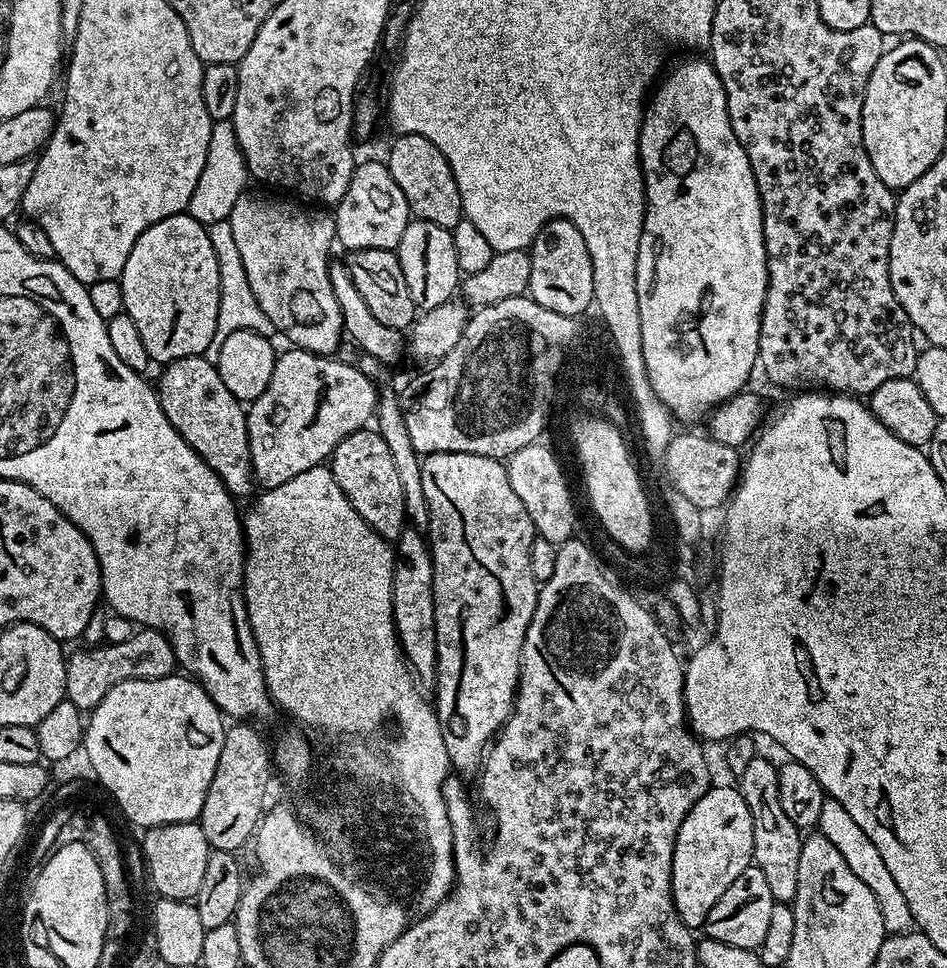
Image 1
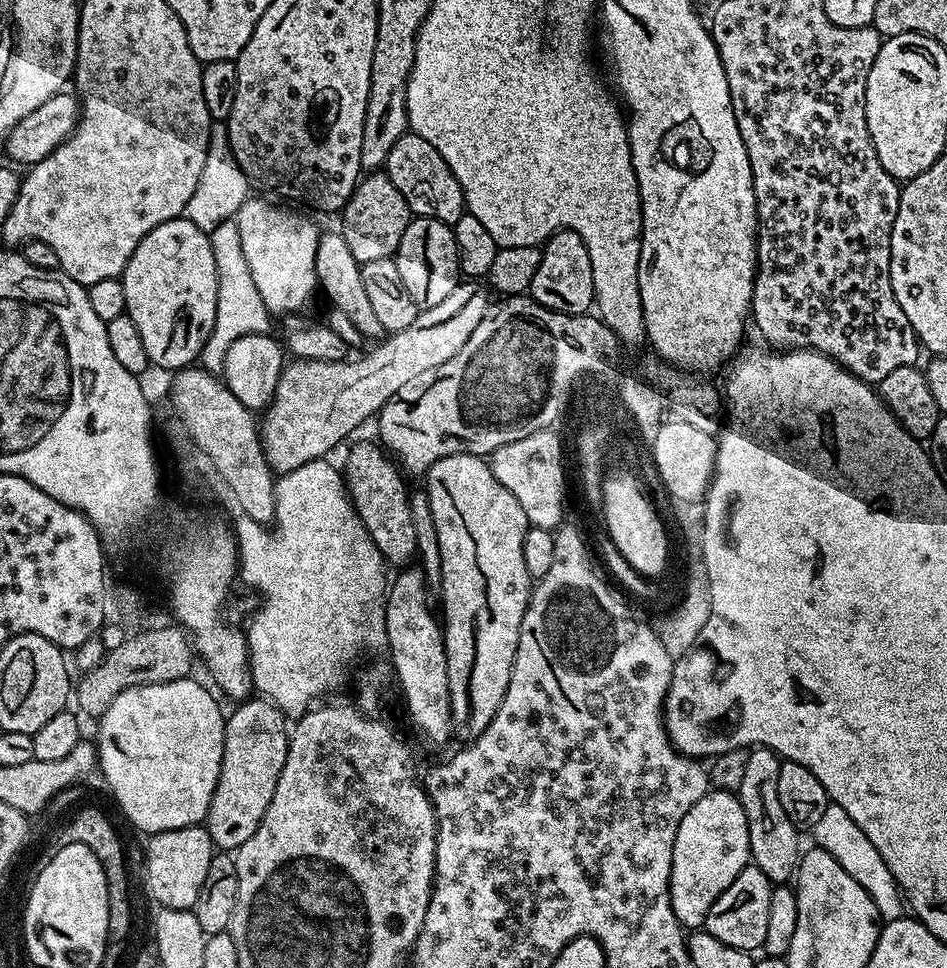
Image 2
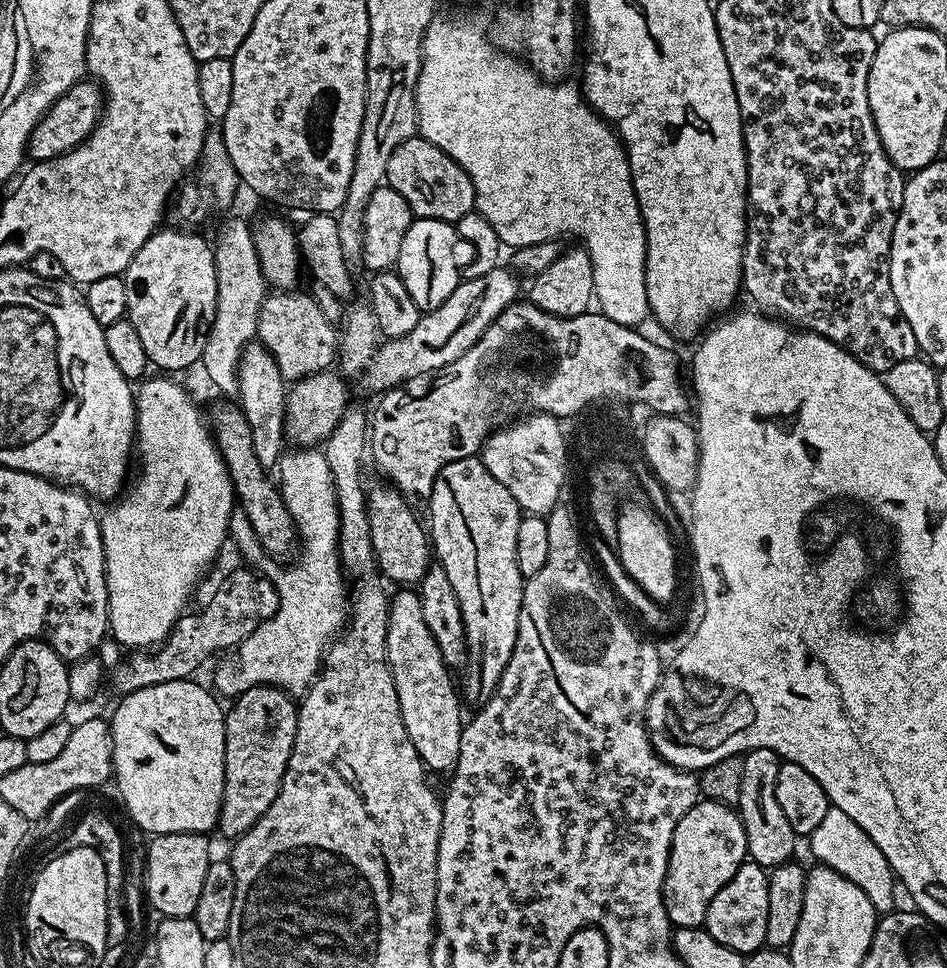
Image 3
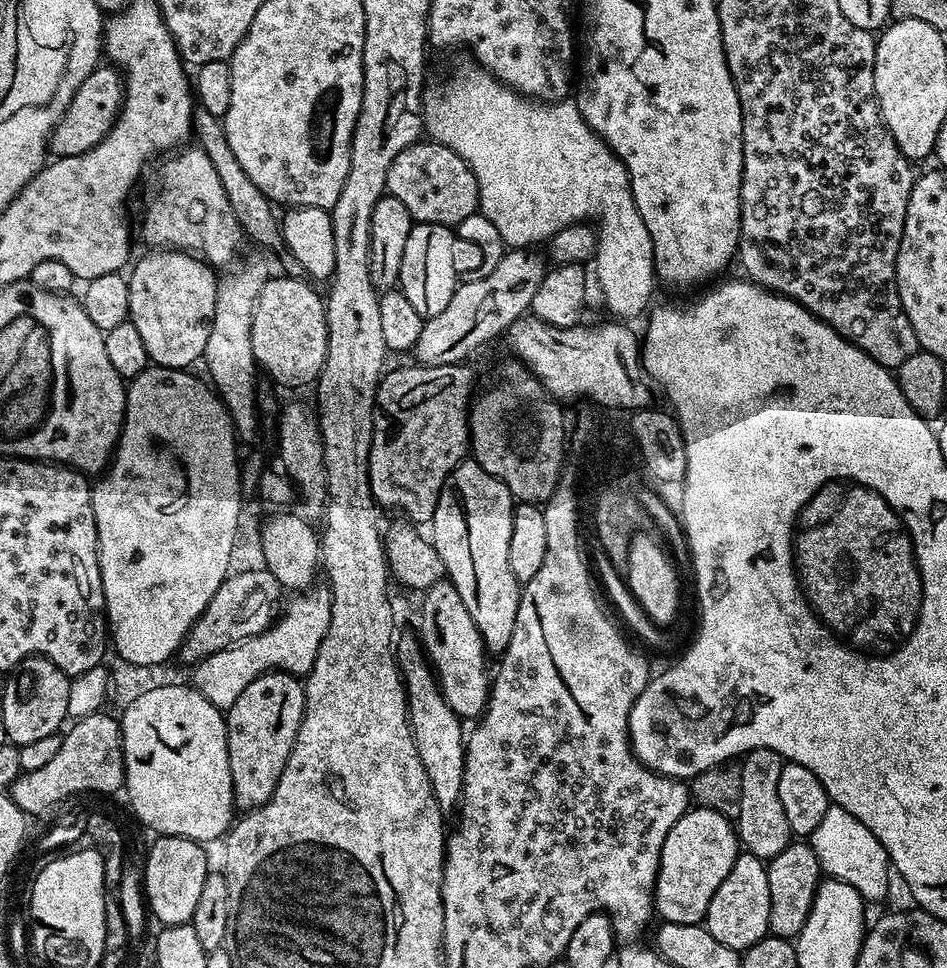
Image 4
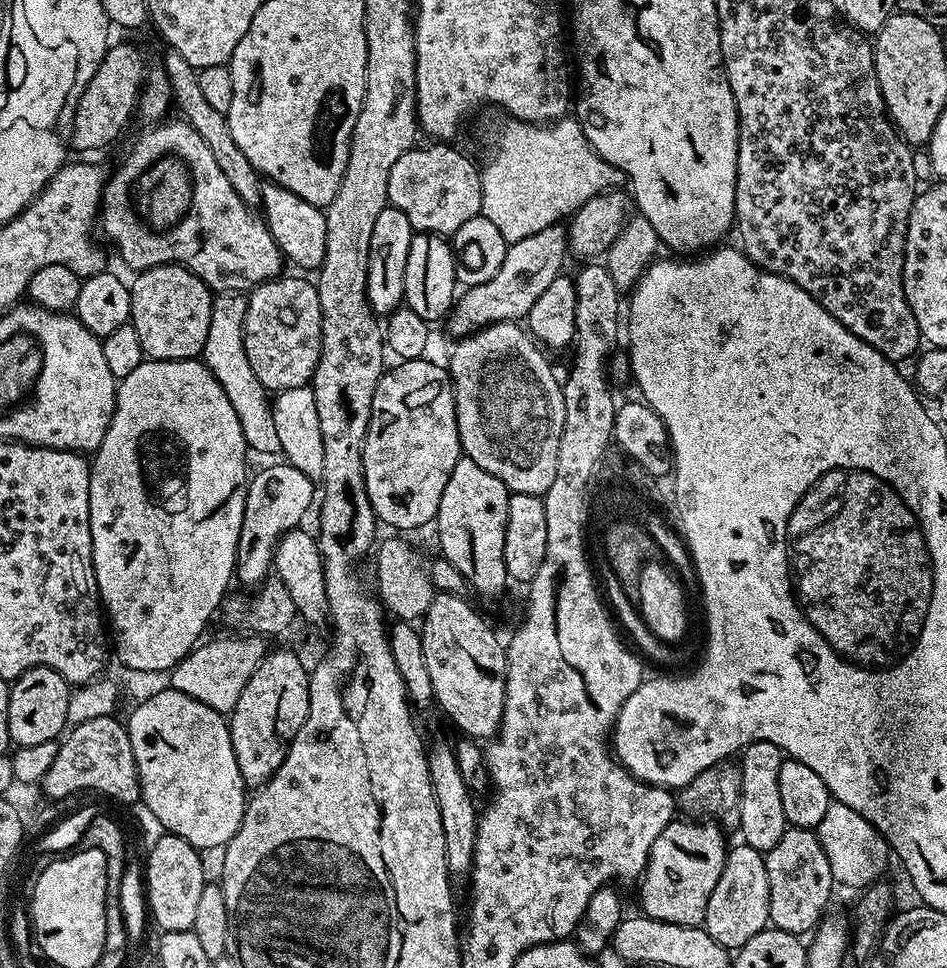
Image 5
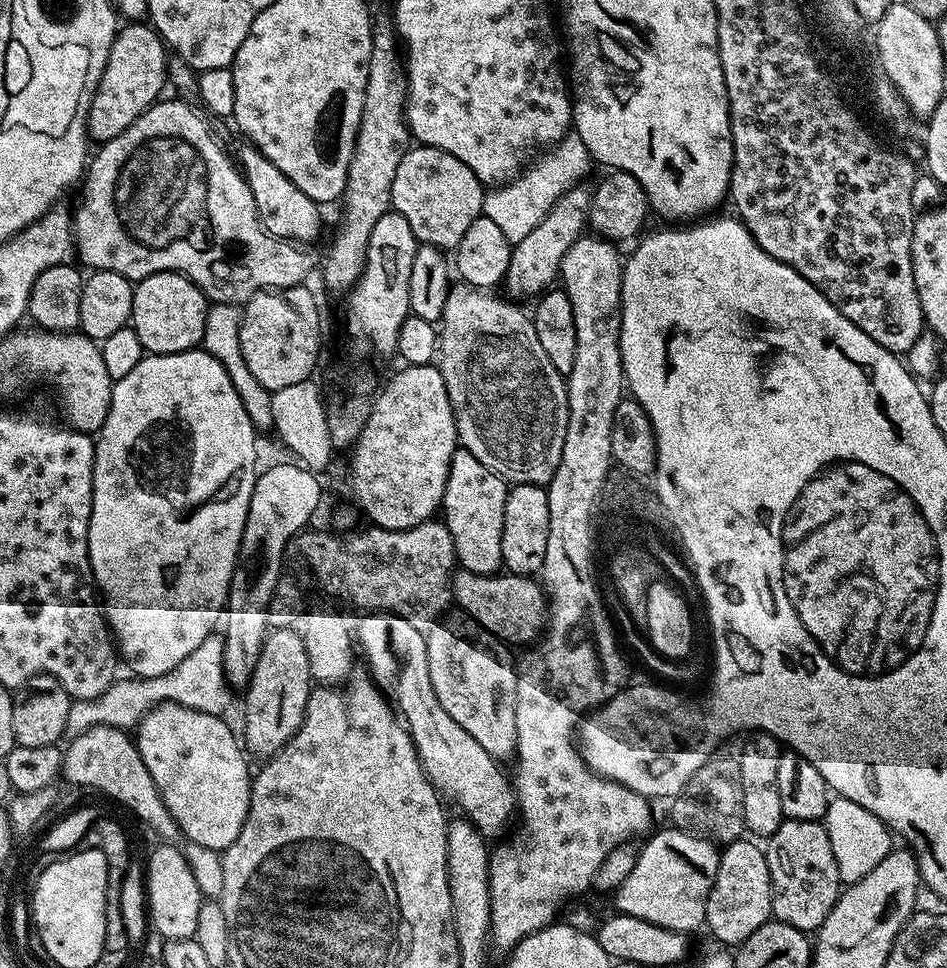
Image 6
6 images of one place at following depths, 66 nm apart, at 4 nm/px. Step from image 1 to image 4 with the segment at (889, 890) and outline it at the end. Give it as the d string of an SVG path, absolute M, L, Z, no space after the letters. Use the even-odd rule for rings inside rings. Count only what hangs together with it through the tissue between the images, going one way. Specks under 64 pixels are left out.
M829 803L822 822L814 826L810 843L825 877L854 886L865 902L887 898L888 872L890 876L888 855L882 842L878 842L878 838L874 838L874 834L866 830L858 818L854 818L854 814L842 810L842 806Z

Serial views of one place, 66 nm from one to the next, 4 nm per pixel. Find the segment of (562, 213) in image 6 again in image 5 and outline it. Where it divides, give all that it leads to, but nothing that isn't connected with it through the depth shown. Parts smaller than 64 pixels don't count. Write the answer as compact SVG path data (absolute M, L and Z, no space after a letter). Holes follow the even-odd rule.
M551 224L529 238L513 241L502 262L502 270L485 284L467 289L455 301L450 313L452 332L463 338L473 332L487 328L489 324L500 324L503 320L520 322L527 317L534 302L550 287L550 282L562 275L565 258L568 258L567 229L561 224Z

